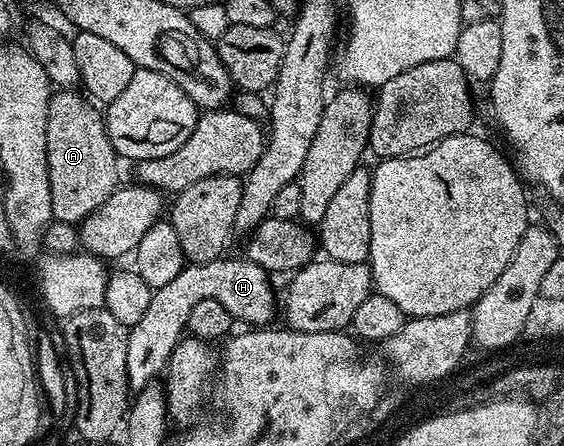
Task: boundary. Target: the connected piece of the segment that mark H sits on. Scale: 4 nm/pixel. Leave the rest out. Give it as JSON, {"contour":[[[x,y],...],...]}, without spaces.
{"contour":[[[240,258],[240,260],[226,259],[209,260],[203,264],[187,263],[176,274],[176,278],[172,279],[172,282],[153,289],[148,310],[141,316],[140,322],[136,322],[135,325],[128,328],[128,382],[131,389],[142,389],[165,373],[166,366],[170,363],[170,355],[174,353],[174,348],[178,341],[183,339],[186,332],[188,314],[192,310],[192,306],[196,306],[196,302],[219,300],[224,306],[224,310],[228,310],[228,314],[233,316],[235,321],[242,323],[243,320],[246,323],[243,325],[246,326],[266,326],[273,321],[270,319],[273,318],[274,311],[277,308],[279,311],[280,304],[279,301],[278,304],[274,301],[274,288],[270,285],[270,280],[272,280],[271,273],[247,258]]]}

